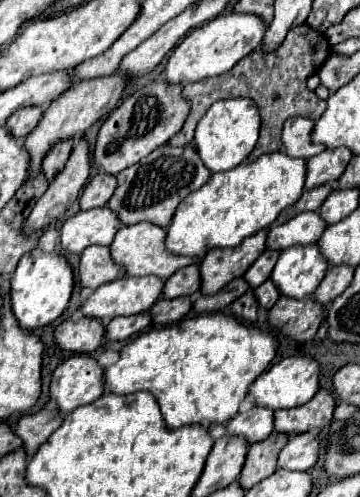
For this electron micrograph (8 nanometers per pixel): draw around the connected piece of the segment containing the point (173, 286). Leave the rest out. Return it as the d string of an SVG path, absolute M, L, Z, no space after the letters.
M190 264L178 272L174 272L162 288L164 298L178 298L178 296L190 296L200 288L200 274L198 266Z

